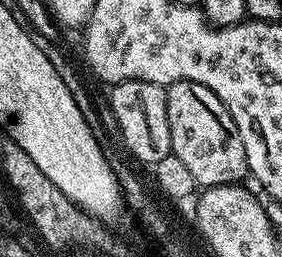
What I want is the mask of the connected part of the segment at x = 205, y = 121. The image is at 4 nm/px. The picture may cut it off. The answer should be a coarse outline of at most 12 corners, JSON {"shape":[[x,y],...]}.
{"shape":[[205,85],[166,88],[171,154],[200,188],[248,178],[229,109]]}

